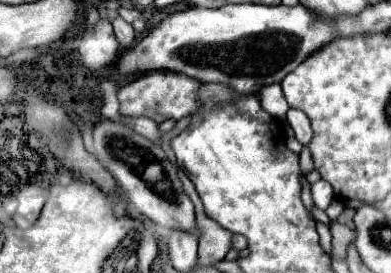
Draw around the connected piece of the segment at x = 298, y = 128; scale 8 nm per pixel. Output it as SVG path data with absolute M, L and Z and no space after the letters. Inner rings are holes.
M289 109L289 113L287 113L287 121L289 121L289 125L293 127L297 140L304 146L307 146L311 141L311 137L313 137L313 129L311 129L309 117L307 117L303 111Z

